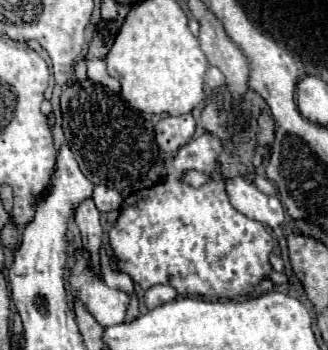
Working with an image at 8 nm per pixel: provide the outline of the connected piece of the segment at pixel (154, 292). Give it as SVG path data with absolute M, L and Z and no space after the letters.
M151 286L145 290L145 306L151 310L163 302L171 302L177 298L177 292L171 286Z

